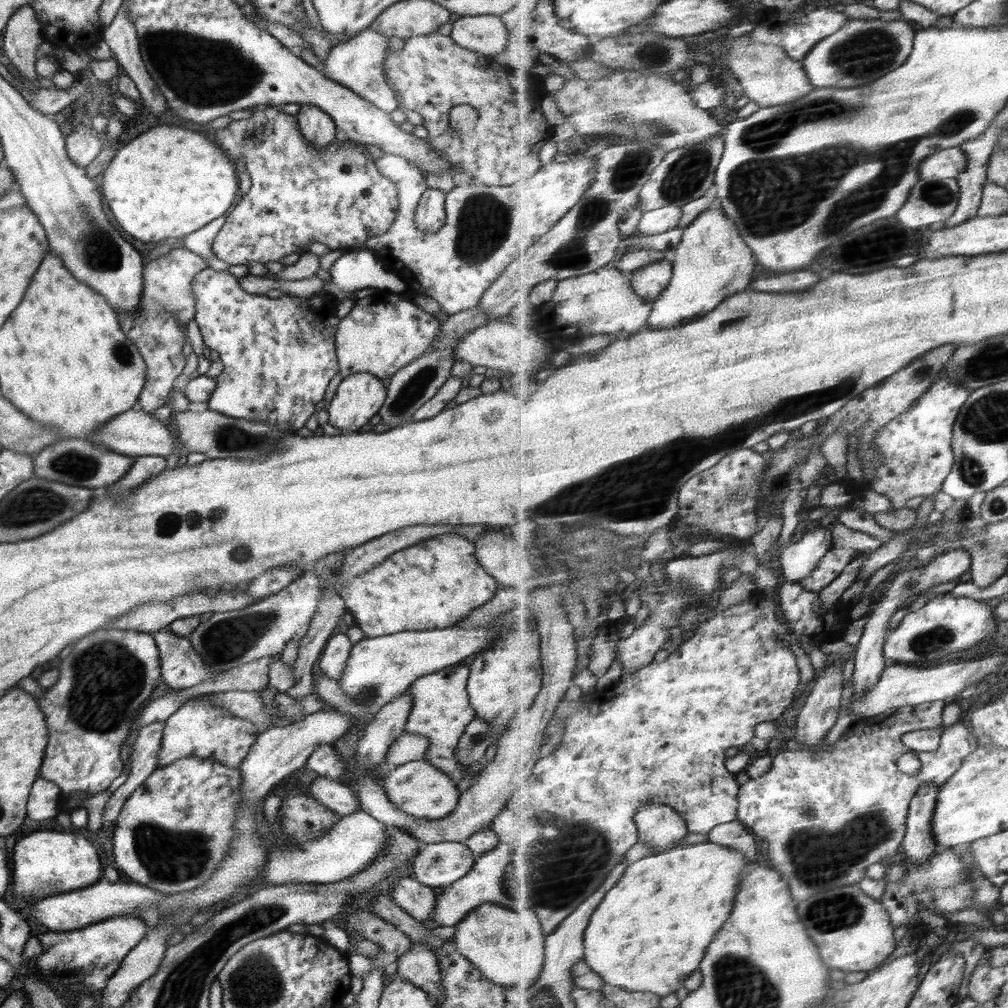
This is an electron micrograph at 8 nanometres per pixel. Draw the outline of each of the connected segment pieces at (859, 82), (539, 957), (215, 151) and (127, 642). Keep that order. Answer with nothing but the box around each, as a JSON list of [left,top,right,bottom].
[[803,15,915,87],[452,904,547,989],[99,126,239,242],[37,628,161,797]]

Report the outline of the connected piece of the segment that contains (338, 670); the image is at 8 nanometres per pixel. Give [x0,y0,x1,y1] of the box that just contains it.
[318,633,353,682]

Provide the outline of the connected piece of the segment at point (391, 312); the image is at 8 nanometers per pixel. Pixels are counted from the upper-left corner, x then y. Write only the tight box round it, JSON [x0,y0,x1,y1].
[336,289,444,380]

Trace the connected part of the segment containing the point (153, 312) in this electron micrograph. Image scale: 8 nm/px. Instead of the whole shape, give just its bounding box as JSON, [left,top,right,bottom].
[115,245,208,414]

